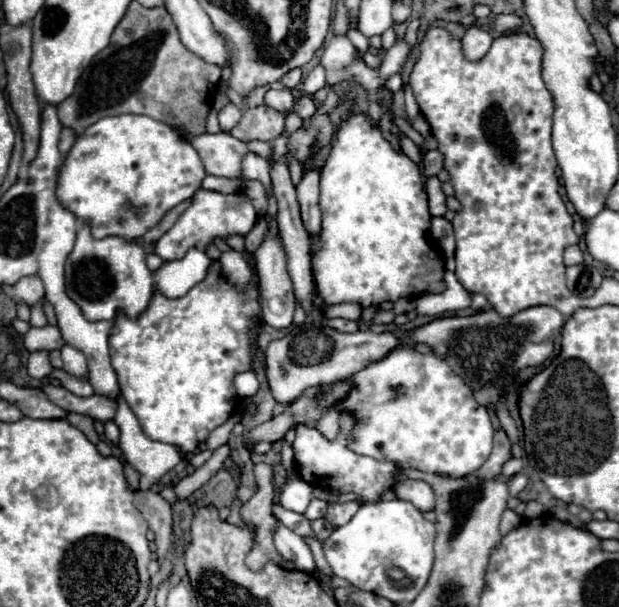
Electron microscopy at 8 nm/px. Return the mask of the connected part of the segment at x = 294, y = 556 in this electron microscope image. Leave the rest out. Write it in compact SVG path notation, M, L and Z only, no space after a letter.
M279 524L277 532L275 532L275 546L277 546L277 552L285 560L295 562L297 570L309 572L309 574L315 570L315 560L313 560L313 554L309 550L309 546L303 542L301 536L291 532L283 524Z

